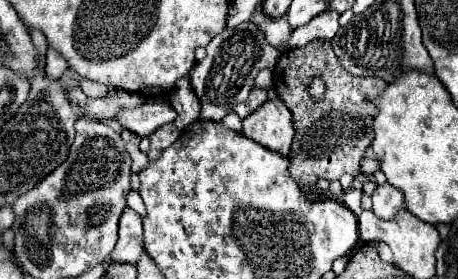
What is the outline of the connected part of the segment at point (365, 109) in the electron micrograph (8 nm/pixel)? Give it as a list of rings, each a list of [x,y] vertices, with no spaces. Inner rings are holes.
[[[309,42],[303,48],[283,52],[273,70],[273,82],[277,84],[279,98],[293,112],[295,138],[289,152],[289,172],[293,180],[299,186],[309,186],[319,178],[339,180],[343,174],[359,176],[365,150],[373,142],[373,116],[377,114],[373,100],[381,96],[387,82],[375,76],[359,78],[345,72],[331,42]],[[315,76],[327,86],[327,94],[321,102],[315,102],[309,94],[309,84]]]

